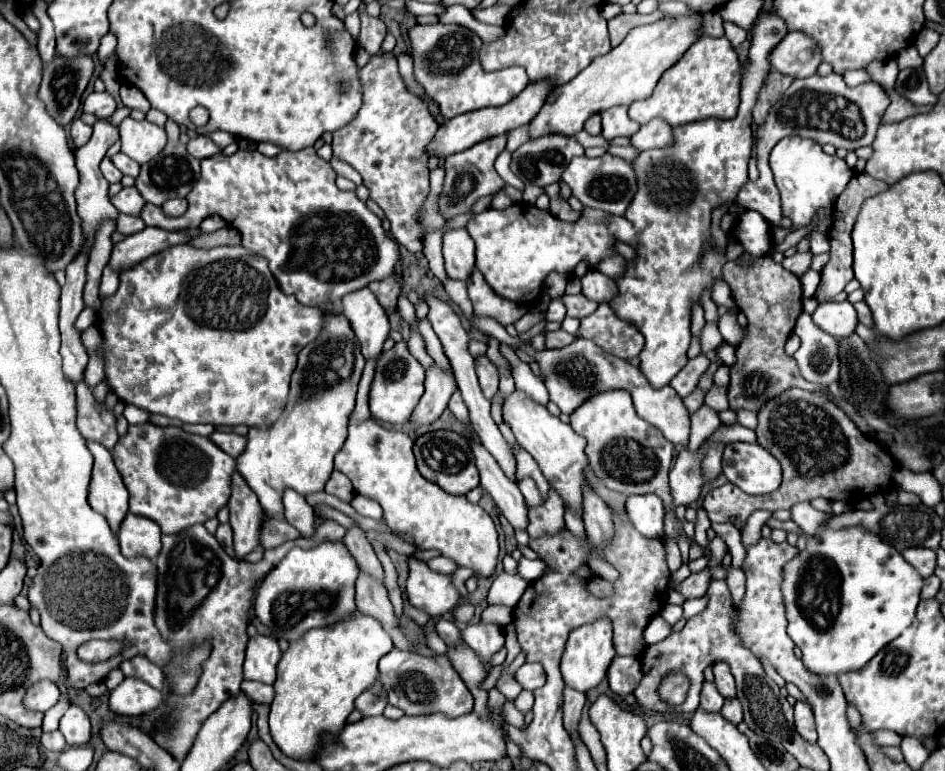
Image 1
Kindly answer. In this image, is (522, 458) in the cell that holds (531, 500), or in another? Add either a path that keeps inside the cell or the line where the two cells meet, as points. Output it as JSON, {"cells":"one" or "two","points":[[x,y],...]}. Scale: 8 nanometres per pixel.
{"cells":"two","points":[[517,482],[520,482],[522,479],[525,478],[533,479],[537,483],[540,493],[543,495],[543,498],[545,500]]}

